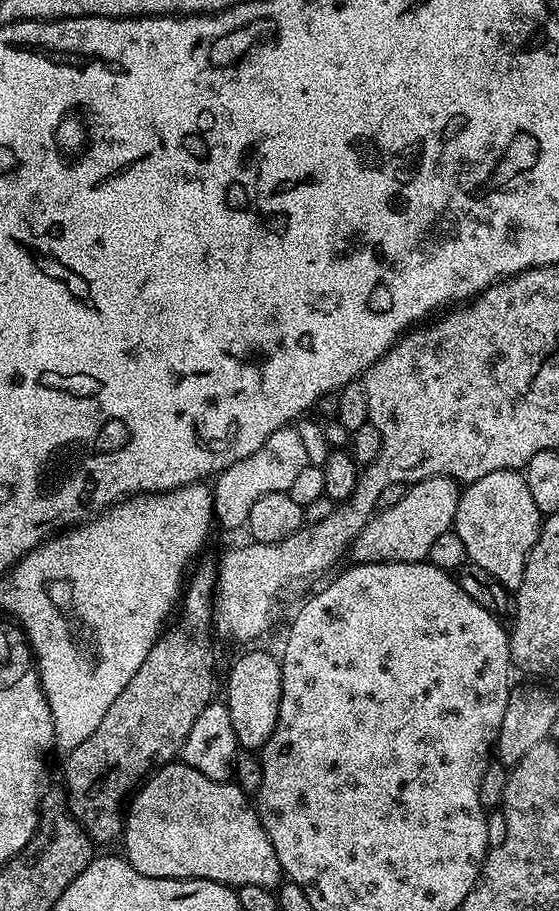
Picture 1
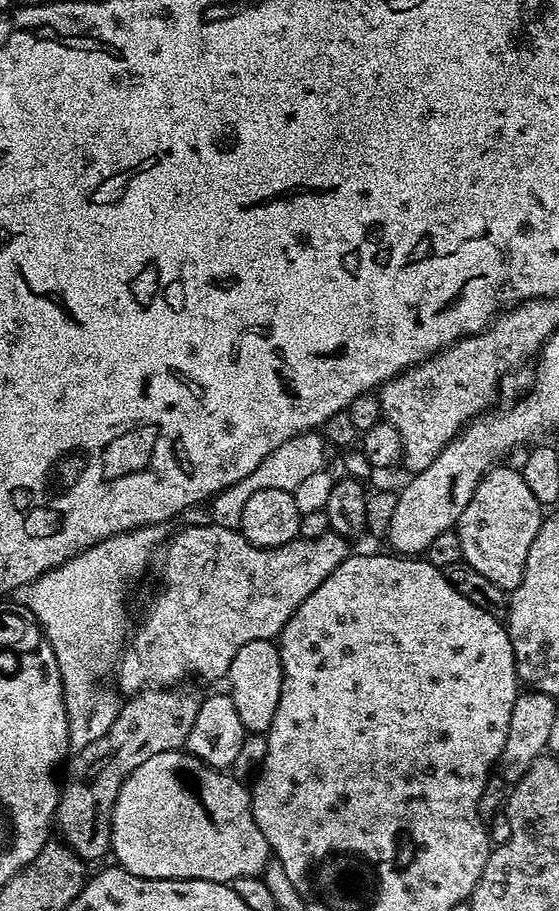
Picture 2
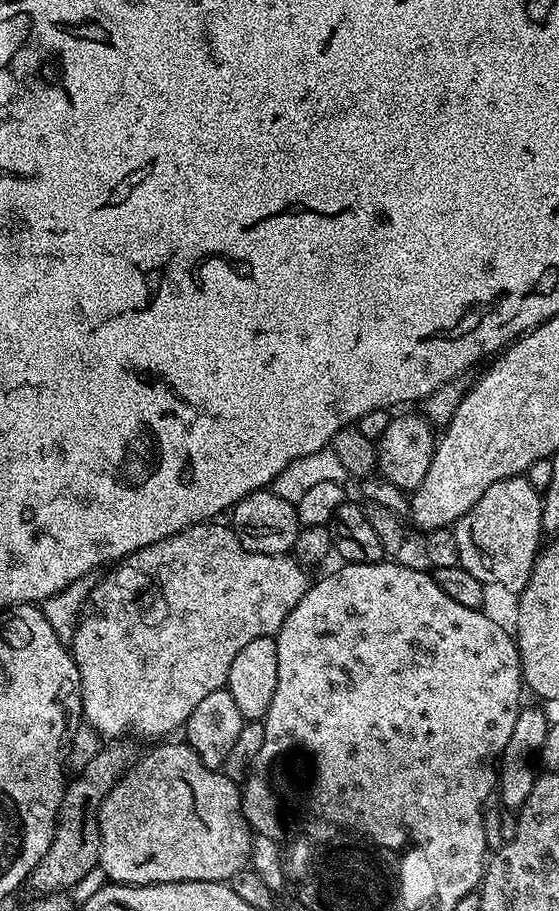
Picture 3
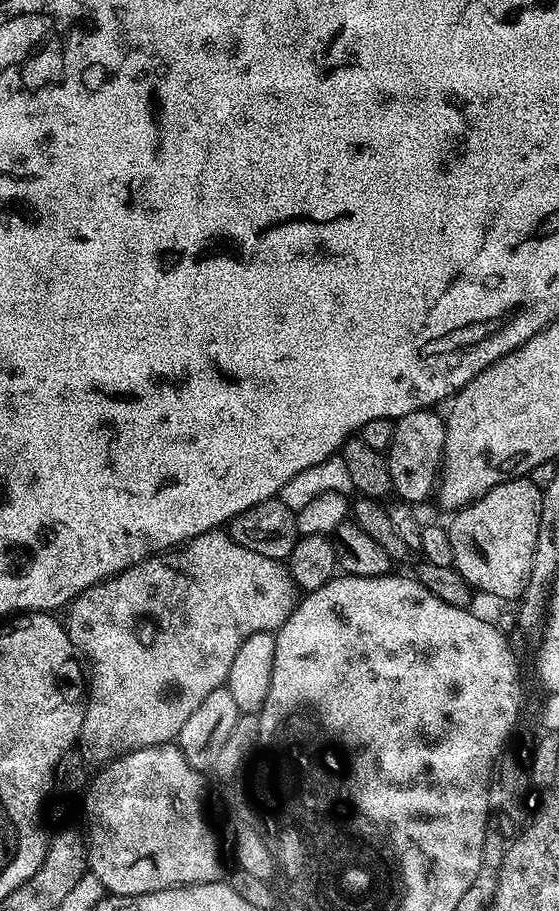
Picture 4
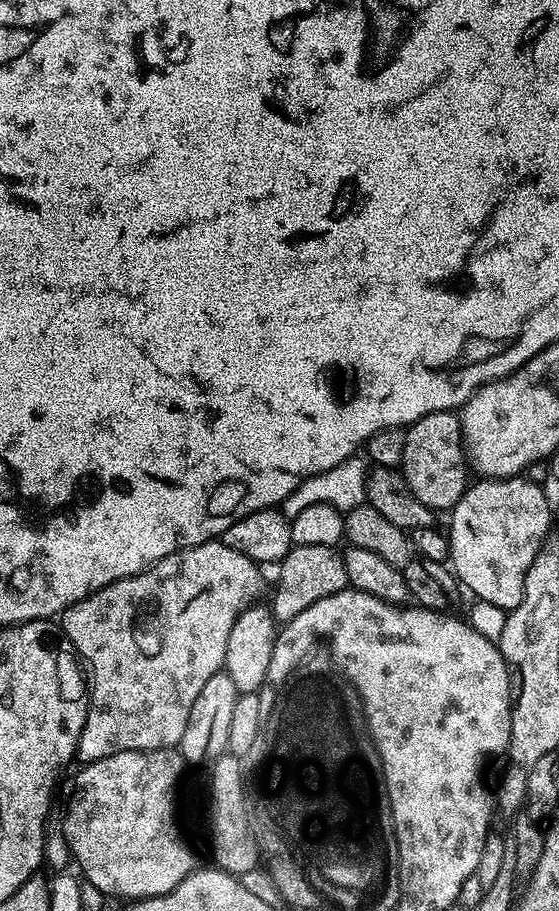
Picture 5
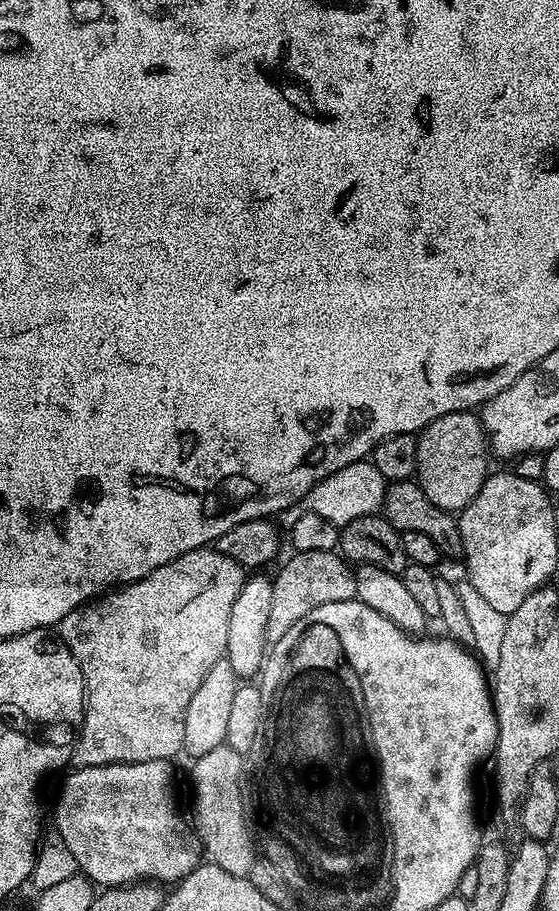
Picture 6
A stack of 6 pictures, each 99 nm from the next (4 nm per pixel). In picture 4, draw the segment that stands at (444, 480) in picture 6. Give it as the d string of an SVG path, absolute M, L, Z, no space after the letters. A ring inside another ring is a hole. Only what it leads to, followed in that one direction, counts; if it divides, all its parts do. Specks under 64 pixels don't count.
M432 408L414 410L400 417L394 426L394 438L386 453L392 492L408 504L420 504L428 495L437 491L442 479L444 447L446 446L445 417Z

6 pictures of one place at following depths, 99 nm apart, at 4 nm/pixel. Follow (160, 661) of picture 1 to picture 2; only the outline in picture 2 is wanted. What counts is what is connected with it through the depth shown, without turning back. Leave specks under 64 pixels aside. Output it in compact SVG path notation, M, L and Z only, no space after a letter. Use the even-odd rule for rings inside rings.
M153 686L129 695L125 699L128 701L119 705L113 725L106 734L71 753L62 772L54 824L64 835L61 836L63 843L81 860L91 862L109 855L112 807L122 782L126 782L130 773L138 770L146 758L154 758L154 754L174 752L187 745L190 726L194 726L194 718L198 718L202 696L194 689L184 687L188 686Z

